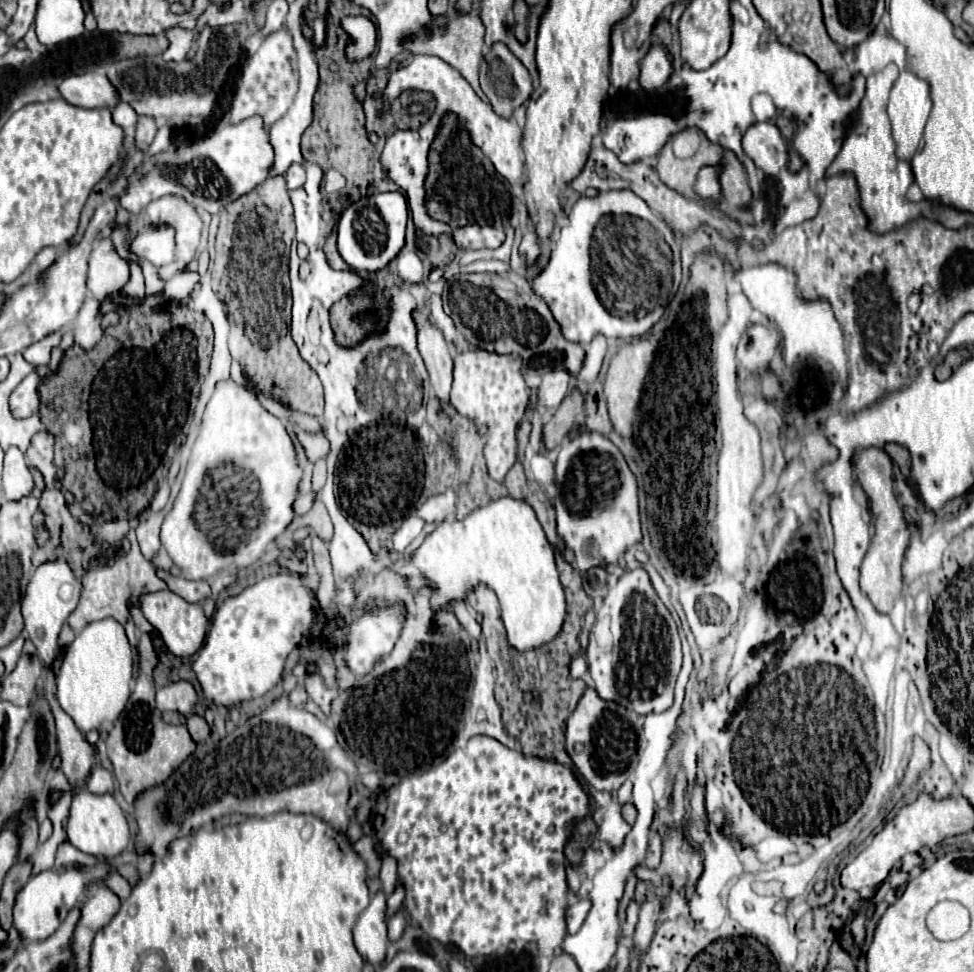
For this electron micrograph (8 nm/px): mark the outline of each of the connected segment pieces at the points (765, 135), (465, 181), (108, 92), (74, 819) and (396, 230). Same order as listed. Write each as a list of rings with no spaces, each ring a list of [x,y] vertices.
[[[770,121],[754,123],[744,133],[742,147],[744,153],[756,163],[756,167],[766,175],[778,175],[788,161],[786,141],[780,135],[780,129]]]
[[[458,115],[440,119],[436,137],[428,153],[426,175],[426,209],[436,221],[448,223],[452,229],[466,225],[502,227],[512,211],[510,183],[494,171],[494,165],[482,155],[482,149],[472,143],[470,131],[464,129]]]
[[[104,73],[72,75],[64,79],[58,87],[62,97],[76,107],[114,109],[120,103],[120,99],[116,99],[116,87],[110,83],[110,79]]]
[[[80,791],[74,795],[66,833],[70,843],[80,851],[106,859],[114,859],[116,855],[120,855],[132,841],[128,821],[116,799],[112,795],[94,795],[90,791]]]
[[[386,193],[352,203],[338,221],[338,251],[356,271],[378,271],[386,267],[404,247],[408,207],[402,193]]]

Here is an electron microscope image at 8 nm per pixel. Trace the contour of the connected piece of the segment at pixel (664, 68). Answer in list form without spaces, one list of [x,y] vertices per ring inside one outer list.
[[[652,45],[640,63],[640,85],[644,89],[662,87],[672,75],[672,61],[664,45]]]

